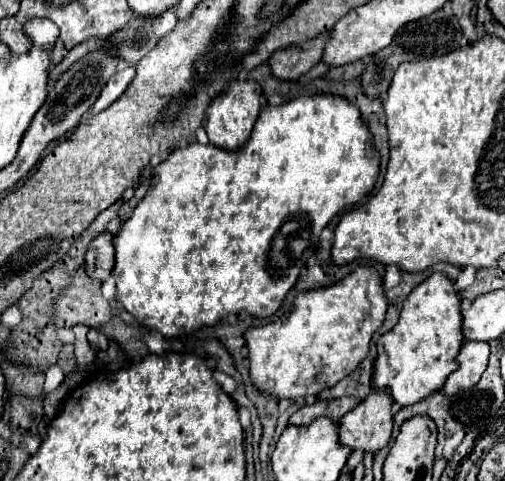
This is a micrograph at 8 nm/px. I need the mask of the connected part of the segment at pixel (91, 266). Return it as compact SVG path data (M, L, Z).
M102 233L90 245L86 253L86 275L98 281L106 281L114 269L112 235Z

